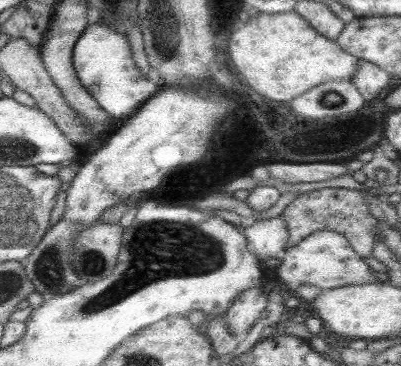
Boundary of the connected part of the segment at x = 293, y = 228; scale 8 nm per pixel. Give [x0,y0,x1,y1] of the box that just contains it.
[280,188,376,257]

